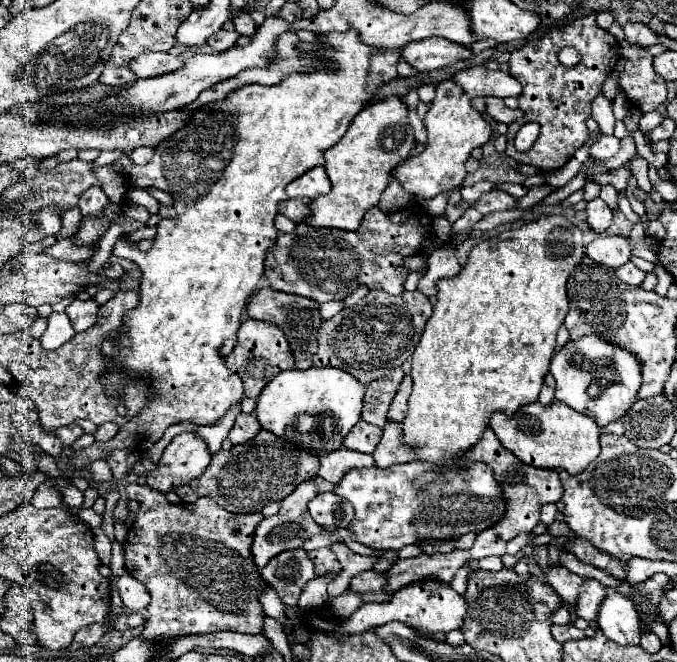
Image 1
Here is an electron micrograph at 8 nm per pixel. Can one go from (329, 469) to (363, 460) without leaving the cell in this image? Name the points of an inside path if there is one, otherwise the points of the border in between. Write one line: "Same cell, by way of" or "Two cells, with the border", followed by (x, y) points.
Same cell, by way of (345, 461)

